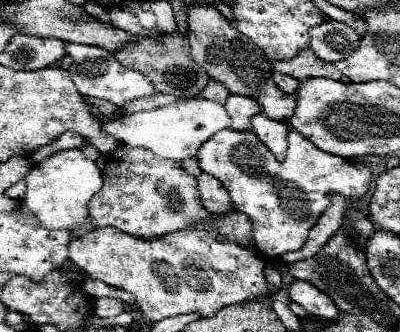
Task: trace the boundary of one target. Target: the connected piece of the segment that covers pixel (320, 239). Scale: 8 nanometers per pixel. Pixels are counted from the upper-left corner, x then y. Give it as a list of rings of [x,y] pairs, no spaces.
[[[331,195],[331,205],[329,209],[319,217],[319,221],[315,223],[315,227],[309,231],[309,237],[305,241],[305,245],[299,251],[291,251],[285,253],[281,259],[285,263],[293,263],[293,261],[301,261],[301,259],[309,259],[315,257],[319,253],[319,249],[339,231],[339,227],[343,225],[343,209],[345,209],[345,199],[341,195]]]

